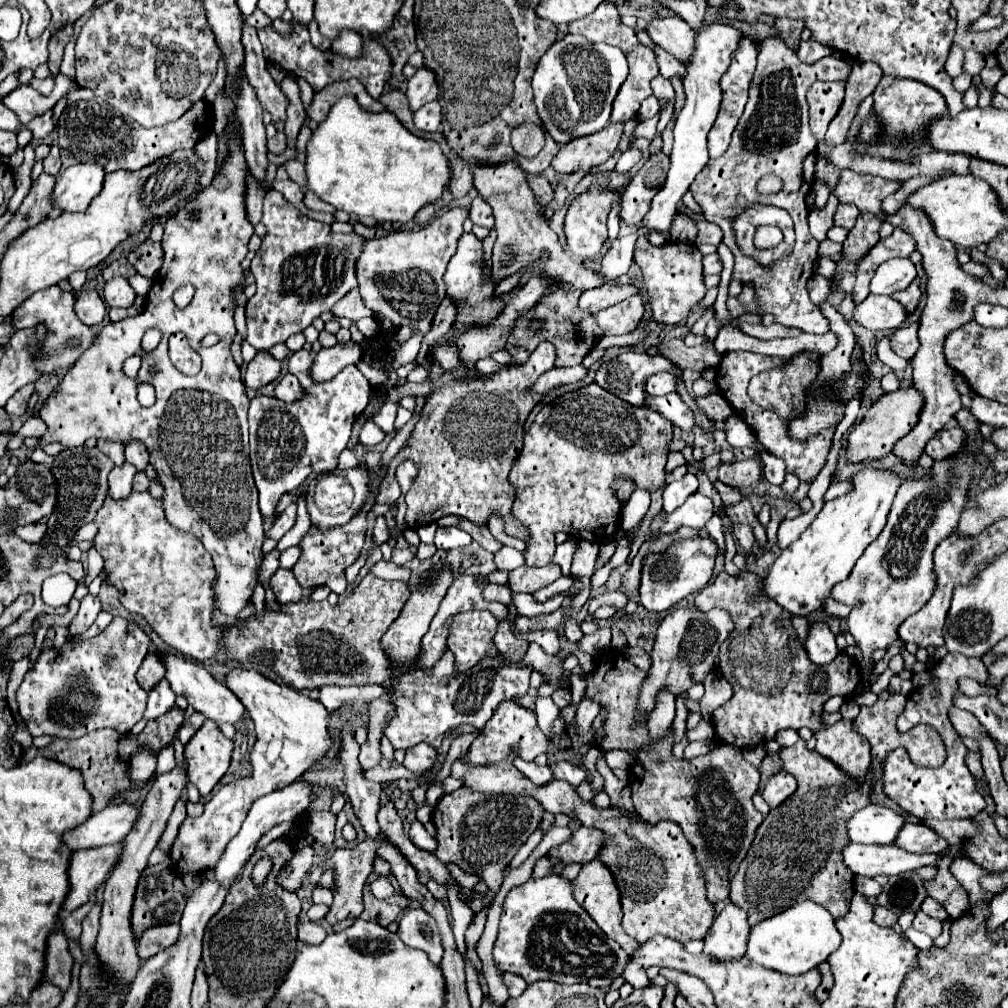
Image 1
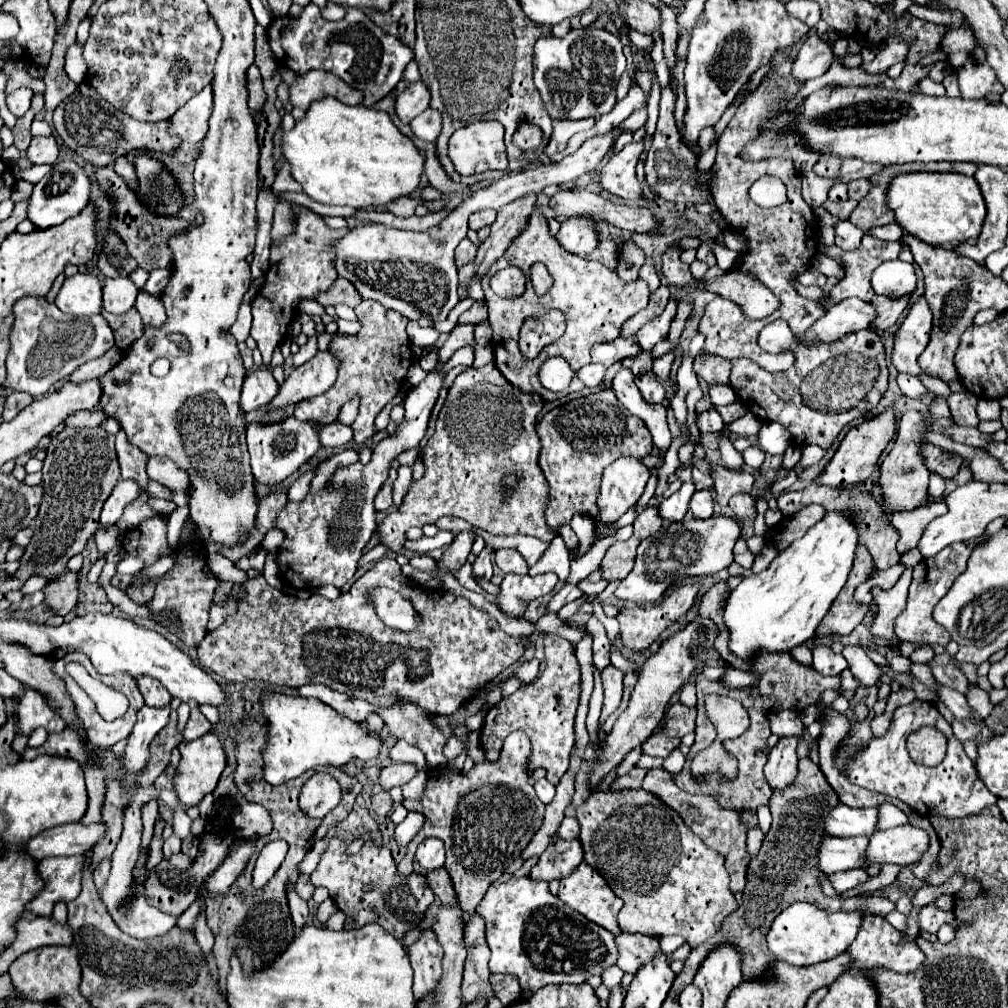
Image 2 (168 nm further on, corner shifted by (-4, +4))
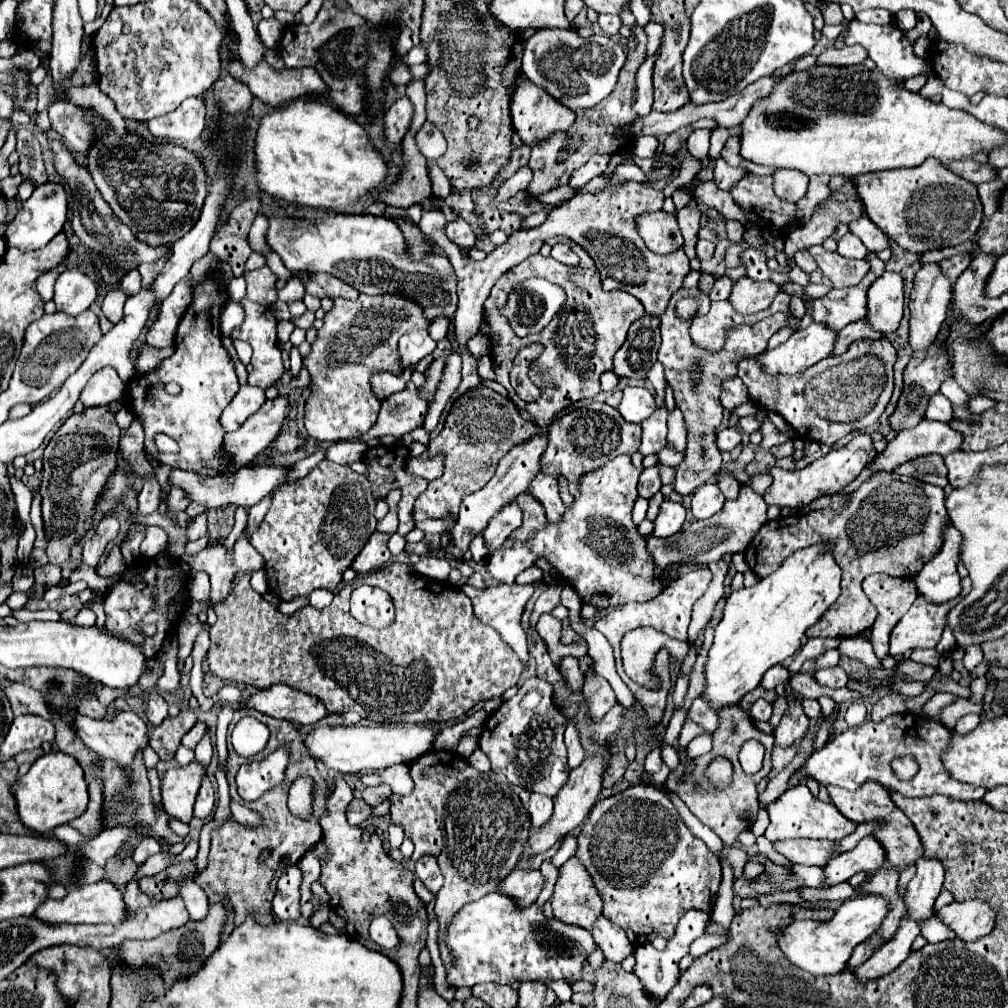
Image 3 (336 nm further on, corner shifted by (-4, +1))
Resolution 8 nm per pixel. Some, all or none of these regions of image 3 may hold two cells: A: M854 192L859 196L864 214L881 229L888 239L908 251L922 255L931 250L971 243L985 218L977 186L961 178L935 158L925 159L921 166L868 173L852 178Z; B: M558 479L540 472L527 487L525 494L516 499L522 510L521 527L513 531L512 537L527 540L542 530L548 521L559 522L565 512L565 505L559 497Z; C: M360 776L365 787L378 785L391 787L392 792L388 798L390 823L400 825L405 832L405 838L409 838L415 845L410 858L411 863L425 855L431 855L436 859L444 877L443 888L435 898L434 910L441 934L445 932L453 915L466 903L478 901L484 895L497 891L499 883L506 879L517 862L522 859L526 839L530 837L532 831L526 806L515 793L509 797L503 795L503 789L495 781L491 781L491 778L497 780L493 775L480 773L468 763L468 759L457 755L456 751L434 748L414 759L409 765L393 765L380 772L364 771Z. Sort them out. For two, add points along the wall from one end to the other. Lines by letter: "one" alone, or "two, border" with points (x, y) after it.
A: one
B: two, border (525, 494), (530, 493), (536, 499), (548, 520)
C: two, border (409, 765), (408, 775), (413, 783), (412, 789), (406, 794), (391, 792)

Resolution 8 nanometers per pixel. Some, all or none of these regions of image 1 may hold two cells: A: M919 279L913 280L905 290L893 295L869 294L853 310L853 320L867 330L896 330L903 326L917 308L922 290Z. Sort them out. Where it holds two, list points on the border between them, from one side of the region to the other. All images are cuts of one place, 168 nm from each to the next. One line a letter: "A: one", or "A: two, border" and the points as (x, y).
A: two, border (892, 295), (900, 305), (908, 315)

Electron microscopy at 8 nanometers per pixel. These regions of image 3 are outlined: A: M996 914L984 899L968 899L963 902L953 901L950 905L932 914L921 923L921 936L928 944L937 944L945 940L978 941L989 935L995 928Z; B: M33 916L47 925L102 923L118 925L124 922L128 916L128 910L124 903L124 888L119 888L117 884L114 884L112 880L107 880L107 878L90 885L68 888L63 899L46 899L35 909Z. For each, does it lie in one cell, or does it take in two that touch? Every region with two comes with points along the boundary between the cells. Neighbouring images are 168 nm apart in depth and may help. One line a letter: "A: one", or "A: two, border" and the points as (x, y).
A: two, border (936, 913), (947, 925), (957, 938)
B: one

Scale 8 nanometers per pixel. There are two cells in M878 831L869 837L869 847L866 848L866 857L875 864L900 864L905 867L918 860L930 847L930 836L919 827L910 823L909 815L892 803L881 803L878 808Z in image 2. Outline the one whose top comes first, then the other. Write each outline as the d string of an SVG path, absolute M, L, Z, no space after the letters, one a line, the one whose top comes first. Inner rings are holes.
M881 803L878 808L878 829L893 828L910 823L909 815L892 803Z
M911 823L875 831L869 837L866 857L875 864L900 864L905 867L918 860L930 847L930 836Z

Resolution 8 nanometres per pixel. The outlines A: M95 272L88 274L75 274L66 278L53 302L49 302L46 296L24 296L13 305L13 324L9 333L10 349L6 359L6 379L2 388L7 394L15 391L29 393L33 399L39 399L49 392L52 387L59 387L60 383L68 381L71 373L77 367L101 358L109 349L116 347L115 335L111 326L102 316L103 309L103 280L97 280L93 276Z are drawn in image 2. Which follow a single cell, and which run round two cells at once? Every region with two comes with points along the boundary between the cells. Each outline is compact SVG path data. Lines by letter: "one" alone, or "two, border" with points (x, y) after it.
A: two, border (54, 300), (63, 311), (71, 315), (101, 315)

